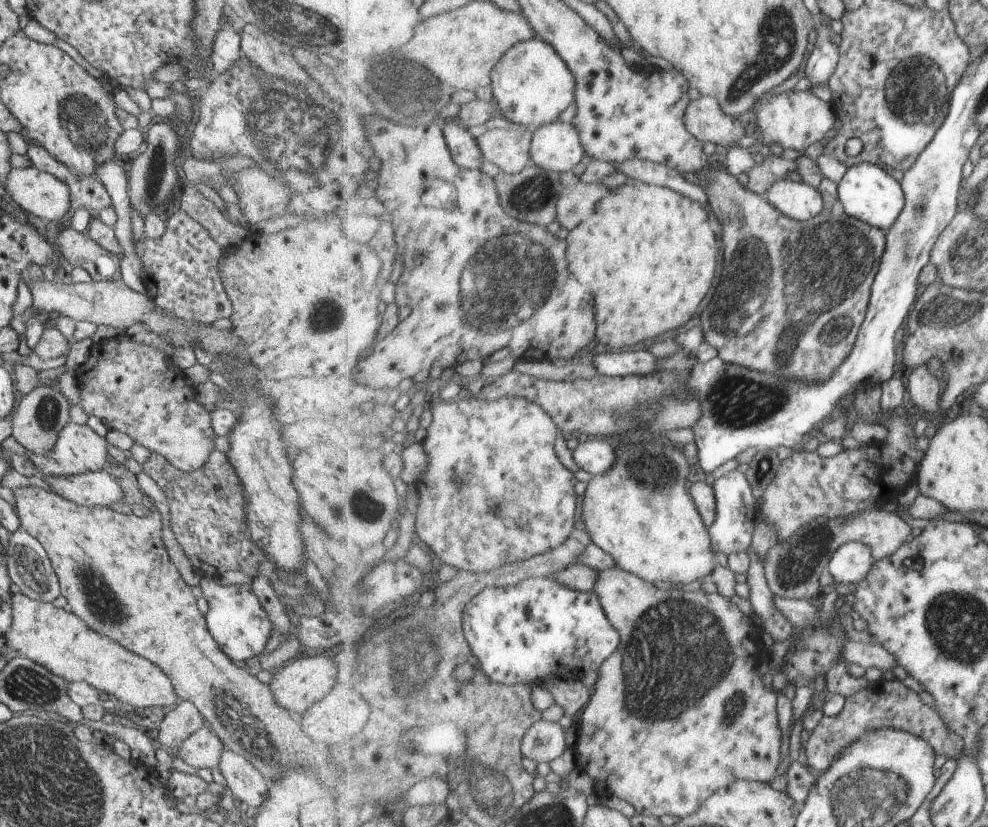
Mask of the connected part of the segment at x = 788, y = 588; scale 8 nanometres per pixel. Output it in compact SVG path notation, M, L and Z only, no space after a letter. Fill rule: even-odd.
M875 507L873 510L866 510L861 513L855 513L853 517L844 519L832 519L829 517L815 519L807 525L803 525L797 533L793 534L787 541L774 541L772 547L767 551L763 568L768 586L774 595L788 599L809 599L815 596L822 588L819 584L821 574L828 570L830 560L834 557L834 552L844 543L849 541L864 542L870 546L873 560L881 560L895 554L907 540L910 540L911 526L899 516L897 512L887 512L881 507Z

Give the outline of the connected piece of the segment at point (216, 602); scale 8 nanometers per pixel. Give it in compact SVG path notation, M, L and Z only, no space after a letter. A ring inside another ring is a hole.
M205 573L201 577L199 587L202 597L208 604L207 612L204 614L205 626L219 650L231 662L245 662L247 659L259 656L269 640L273 626L267 613L253 595L251 587L240 584L222 586L210 573Z

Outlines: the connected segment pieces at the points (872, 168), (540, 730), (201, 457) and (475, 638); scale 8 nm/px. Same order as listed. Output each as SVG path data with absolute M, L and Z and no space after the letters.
M862 162L851 165L837 184L838 202L848 215L889 232L906 205L902 183L887 174L881 165Z
M552 721L536 722L528 731L522 742L525 758L535 762L551 762L559 758L567 747L564 728Z
M121 335L100 340L91 345L85 363L76 370L80 404L83 412L99 418L108 430L127 434L134 442L150 452L160 454L173 468L190 473L203 466L214 449L216 435L210 425L208 413L197 401L196 390L185 384L183 370L165 357L163 352L151 346L133 341Z
M533 577L520 582L515 581L507 587L483 589L467 604L462 618L462 625L468 643L471 645L472 653L480 660L484 673L492 681L506 685L529 683L534 686L539 682L543 682L547 677L566 679L582 678L587 671L601 670L603 664L617 652L622 644L622 635L611 624L610 618L606 615L601 599L596 592L576 591L575 589L563 586L562 583L552 577Z

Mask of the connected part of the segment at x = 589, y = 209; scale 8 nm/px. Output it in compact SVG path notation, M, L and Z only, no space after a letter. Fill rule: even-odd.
M578 181L570 188L563 188L561 196L558 198L557 214L559 214L559 224L565 230L577 228L583 220L591 216L597 204L606 197L609 189L599 183L588 183Z

